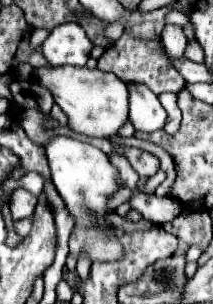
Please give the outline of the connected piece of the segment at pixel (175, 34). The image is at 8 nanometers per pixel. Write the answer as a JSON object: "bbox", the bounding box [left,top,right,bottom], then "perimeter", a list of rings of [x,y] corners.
{"bbox":[163,26,187,58],"perimeter":[[[169,26],[169,28],[165,28],[165,32],[163,32],[163,44],[165,44],[165,48],[169,50],[171,56],[181,58],[183,50],[187,46],[187,37],[183,34],[181,26]]]}

